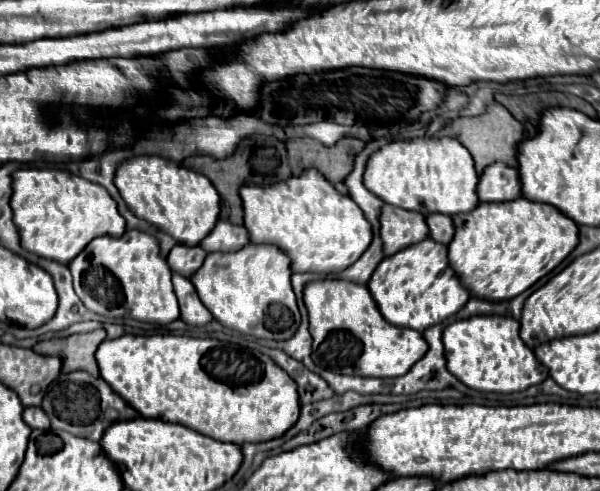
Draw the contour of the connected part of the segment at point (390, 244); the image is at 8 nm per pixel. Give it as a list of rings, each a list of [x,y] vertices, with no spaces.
[[[384,204],[380,210],[380,238],[384,242],[384,254],[396,254],[398,250],[416,244],[428,236],[428,226],[422,214],[400,210]]]

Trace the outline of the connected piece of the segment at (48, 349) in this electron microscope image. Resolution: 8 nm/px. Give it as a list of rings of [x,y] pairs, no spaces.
[[[98,328],[88,334],[72,334],[66,338],[52,338],[46,342],[38,342],[34,350],[40,354],[52,354],[62,358],[64,362],[62,372],[84,370],[92,376],[100,376],[94,352],[104,342],[104,338],[106,338],[106,330]]]

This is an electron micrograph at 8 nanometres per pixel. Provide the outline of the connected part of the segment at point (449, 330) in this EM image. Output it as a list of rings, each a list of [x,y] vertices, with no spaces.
[[[470,316],[464,320],[456,320],[454,324],[446,326],[442,332],[442,342],[444,342],[444,350],[446,350],[446,366],[448,370],[460,380],[464,382],[468,388],[474,390],[482,390],[482,392],[502,392],[502,394],[510,394],[510,392],[522,392],[534,384],[540,384],[548,378],[548,370],[542,362],[538,362],[538,358],[534,356],[534,352],[522,342],[520,334],[520,322],[514,320],[512,316]]]

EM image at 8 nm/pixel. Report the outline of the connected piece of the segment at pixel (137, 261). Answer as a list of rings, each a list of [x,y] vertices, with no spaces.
[[[126,230],[120,238],[94,238],[72,262],[70,272],[74,290],[88,310],[108,316],[124,318],[130,314],[136,320],[168,324],[180,316],[178,300],[172,288],[172,270],[160,256],[158,240],[140,230]]]

